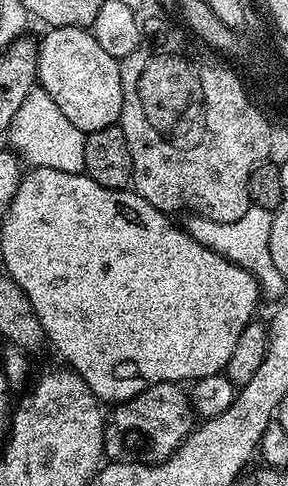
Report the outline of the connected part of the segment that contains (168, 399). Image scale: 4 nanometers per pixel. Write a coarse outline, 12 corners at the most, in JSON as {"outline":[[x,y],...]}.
{"outline":[[154,383],[110,413],[104,448],[119,458],[141,433],[153,458],[169,457],[198,417],[189,390]]}

